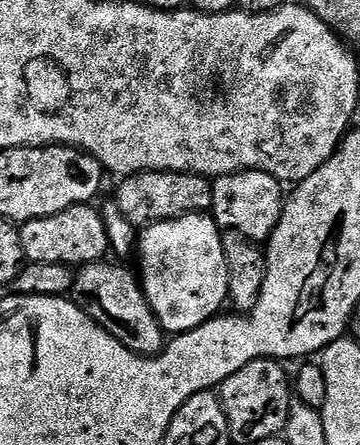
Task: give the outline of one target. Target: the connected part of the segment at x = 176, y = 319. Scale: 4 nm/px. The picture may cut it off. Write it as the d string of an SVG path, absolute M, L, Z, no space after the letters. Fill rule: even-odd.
M190 213L184 217L178 217L172 221L158 221L152 225L146 226L138 234L137 237L137 257L139 253L139 269L137 268L138 276L141 278L143 286L143 294L147 296L147 302L153 307L153 311L157 315L160 327L163 328L164 334L178 335L188 333L197 327L201 327L206 321L210 321L212 317L220 312L219 309L229 301L229 271L225 267L225 257L223 255L223 233L219 228L219 224L215 222L214 217L207 213Z

